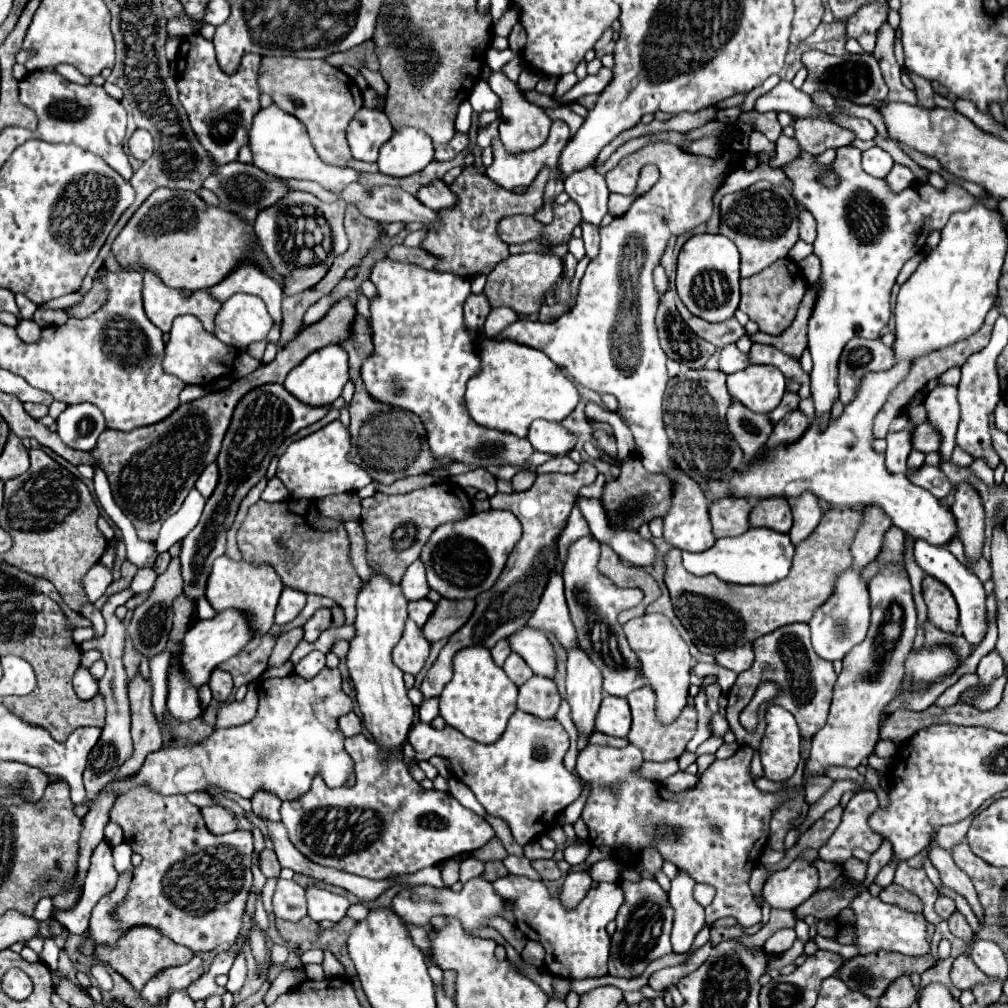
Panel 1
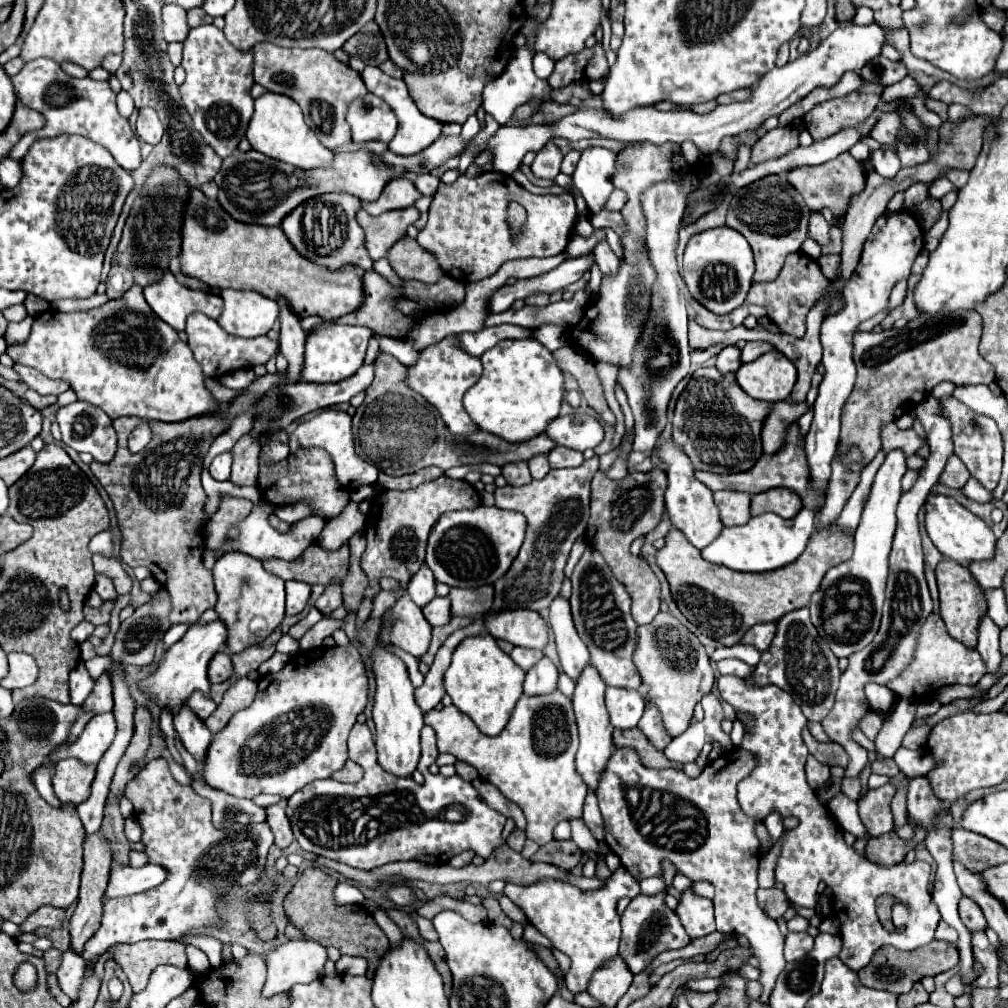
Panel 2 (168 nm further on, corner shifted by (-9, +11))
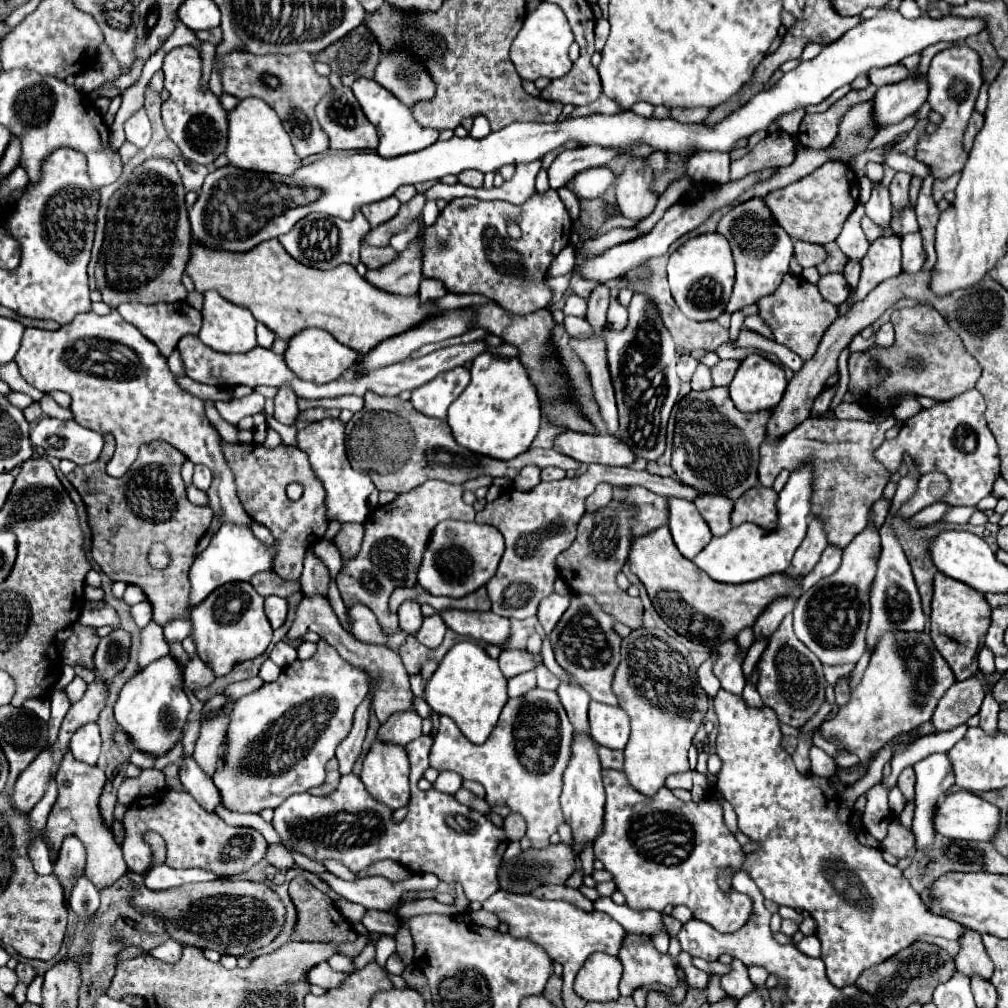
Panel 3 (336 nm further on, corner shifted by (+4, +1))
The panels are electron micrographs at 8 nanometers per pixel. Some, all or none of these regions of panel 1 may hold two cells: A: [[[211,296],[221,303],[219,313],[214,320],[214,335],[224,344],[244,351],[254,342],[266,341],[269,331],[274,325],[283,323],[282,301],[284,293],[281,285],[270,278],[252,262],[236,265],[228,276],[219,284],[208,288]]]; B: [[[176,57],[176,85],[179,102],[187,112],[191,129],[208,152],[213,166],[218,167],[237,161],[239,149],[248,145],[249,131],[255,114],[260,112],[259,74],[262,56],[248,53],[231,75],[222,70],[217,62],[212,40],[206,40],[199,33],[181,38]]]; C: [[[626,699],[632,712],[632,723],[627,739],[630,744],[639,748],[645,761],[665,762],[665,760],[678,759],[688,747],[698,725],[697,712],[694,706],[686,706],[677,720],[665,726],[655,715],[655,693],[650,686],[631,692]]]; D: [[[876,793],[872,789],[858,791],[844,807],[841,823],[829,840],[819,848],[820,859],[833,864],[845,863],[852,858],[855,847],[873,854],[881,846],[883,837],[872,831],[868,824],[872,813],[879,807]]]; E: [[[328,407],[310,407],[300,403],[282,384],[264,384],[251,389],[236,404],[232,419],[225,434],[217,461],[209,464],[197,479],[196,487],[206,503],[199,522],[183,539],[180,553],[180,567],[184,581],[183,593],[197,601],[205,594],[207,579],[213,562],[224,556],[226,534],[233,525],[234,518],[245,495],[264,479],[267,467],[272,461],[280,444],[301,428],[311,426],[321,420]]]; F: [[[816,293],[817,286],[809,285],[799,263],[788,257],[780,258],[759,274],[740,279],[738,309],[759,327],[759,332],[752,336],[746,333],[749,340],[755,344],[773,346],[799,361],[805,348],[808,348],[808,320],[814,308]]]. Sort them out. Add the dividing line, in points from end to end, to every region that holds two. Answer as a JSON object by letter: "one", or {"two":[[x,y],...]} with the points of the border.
{"A":{"two":[[221,303],[234,293],[252,293],[262,301],[274,324]]},"B":"one","C":"one","D":"one","E":{"two":[[216,462],[219,475],[218,480],[212,494],[206,499]]},"F":{"two":[[811,286],[802,296],[791,323],[782,332],[778,335],[770,335],[759,331]]}}

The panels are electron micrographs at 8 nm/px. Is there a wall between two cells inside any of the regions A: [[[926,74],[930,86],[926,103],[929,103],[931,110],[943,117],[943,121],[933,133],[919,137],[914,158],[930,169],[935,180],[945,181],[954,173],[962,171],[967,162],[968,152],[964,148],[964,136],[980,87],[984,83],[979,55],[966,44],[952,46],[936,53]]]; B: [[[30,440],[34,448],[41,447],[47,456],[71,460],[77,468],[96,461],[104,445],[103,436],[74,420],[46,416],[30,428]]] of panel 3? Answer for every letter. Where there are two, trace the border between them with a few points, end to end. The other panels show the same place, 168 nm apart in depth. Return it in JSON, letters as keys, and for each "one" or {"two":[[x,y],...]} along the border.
{"A":"one","B":"one"}

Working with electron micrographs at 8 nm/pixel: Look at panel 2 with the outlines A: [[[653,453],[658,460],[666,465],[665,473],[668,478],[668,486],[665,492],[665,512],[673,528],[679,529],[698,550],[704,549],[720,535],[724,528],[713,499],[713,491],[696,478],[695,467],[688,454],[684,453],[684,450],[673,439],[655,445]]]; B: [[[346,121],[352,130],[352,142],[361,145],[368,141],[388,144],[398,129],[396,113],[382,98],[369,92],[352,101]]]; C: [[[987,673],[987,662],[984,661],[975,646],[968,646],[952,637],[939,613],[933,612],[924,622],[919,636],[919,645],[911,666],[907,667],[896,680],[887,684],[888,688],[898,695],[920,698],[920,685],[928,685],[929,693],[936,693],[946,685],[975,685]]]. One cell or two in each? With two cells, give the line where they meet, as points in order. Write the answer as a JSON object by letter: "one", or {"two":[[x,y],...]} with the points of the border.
{"A":"one","B":"one","C":"one"}

